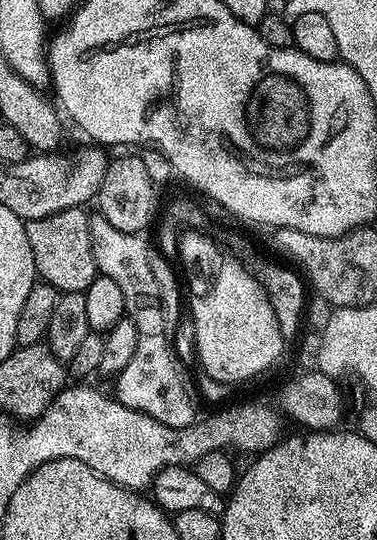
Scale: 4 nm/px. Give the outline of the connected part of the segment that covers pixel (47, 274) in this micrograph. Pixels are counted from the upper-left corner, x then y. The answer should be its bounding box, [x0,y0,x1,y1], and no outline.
[25,206,99,293]

